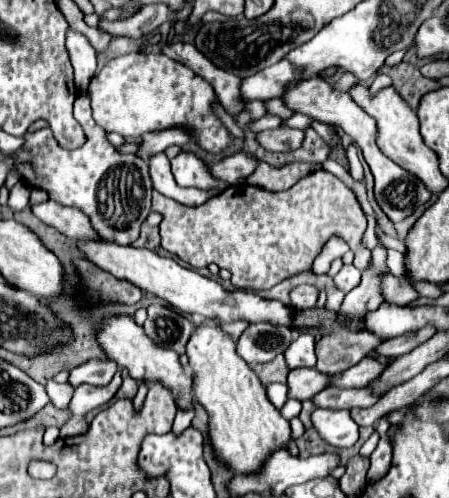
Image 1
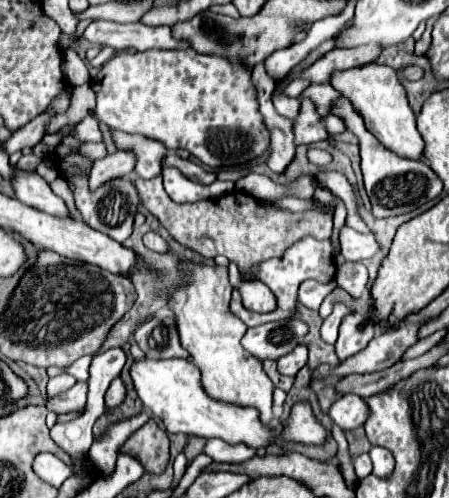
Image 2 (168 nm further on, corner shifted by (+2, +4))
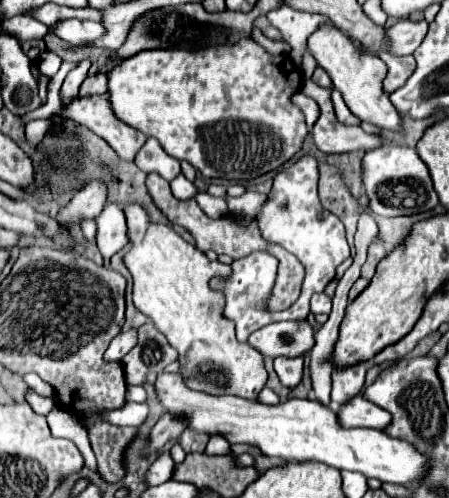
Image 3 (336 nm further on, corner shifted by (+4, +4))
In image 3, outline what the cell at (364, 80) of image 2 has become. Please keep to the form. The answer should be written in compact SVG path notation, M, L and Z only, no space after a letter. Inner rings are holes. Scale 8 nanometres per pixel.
M322 24L314 34L308 36L308 50L316 58L318 66L322 66L328 76L332 78L334 88L342 94L346 106L354 116L358 116L362 122L374 124L378 128L386 130L398 130L402 120L394 106L388 100L388 94L382 90L382 80L386 78L386 64L378 56L370 56L366 52L358 52L354 42L336 26Z

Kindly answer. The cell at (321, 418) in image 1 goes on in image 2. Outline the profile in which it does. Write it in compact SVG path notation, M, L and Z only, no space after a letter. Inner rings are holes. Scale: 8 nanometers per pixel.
M344 394L330 406L328 416L336 426L340 426L344 432L348 432L348 430L354 430L366 422L368 406L360 396Z

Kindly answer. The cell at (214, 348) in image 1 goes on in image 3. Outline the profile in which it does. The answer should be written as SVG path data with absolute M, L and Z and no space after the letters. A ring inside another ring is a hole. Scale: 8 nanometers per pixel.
M126 204L124 216L132 244L124 254L124 264L134 280L134 306L152 318L170 346L178 350L178 362L182 364L180 376L186 380L186 386L214 396L232 394L256 400L268 380L262 354L250 344L236 340L234 322L222 314L224 296L208 286L212 276L228 276L230 266L208 260L206 254L176 234L172 226L152 222L142 204Z

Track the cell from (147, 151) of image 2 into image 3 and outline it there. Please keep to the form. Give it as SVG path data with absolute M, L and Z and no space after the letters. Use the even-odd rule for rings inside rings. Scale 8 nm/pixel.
M62 62L58 74L54 78L50 78L50 84L56 84L56 88L50 88L48 90L48 96L46 96L46 104L30 114L24 116L24 122L32 120L32 118L50 118L50 116L60 116L62 120L74 120L76 124L80 126L86 126L90 128L92 132L96 132L100 138L104 138L112 148L114 152L122 158L122 160L128 160L132 162L136 152L140 150L140 146L146 142L146 136L142 136L142 132L138 132L136 128L130 128L128 124L122 124L122 120L118 120L114 116L114 112L110 112L110 102L108 102L108 92L106 94L92 94L92 96L74 96L70 102L64 102L62 100L62 94L60 94L60 88L62 88L62 82L66 78L66 74L74 68L76 64L74 62Z

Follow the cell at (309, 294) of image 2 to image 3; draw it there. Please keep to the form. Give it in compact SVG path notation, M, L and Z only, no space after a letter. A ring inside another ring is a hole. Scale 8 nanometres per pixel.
M314 294L310 300L310 310L314 314L330 314L332 308L332 298L326 294Z

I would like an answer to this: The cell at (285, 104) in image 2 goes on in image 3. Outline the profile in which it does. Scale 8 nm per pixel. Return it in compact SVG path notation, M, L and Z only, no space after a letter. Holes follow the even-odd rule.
M298 92L292 100L302 108L304 116L306 116L306 124L312 128L312 124L314 124L314 122L318 120L318 116L320 116L320 108L318 108L318 104L316 104L312 98L308 98L306 94L302 94L302 92Z

